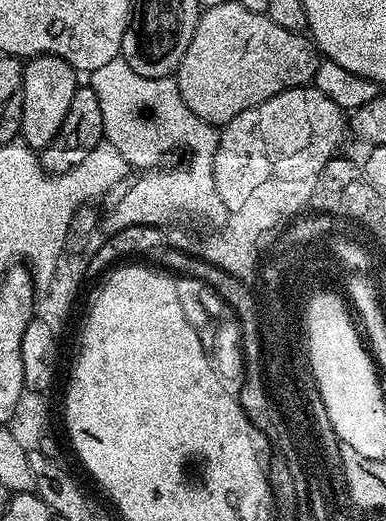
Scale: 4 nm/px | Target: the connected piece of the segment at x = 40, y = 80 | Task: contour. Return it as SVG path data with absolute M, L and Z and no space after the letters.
M33 56L23 66L23 105L21 106L21 126L19 131L23 143L30 148L42 150L55 141L73 94L77 87L77 73L69 62L56 56Z

